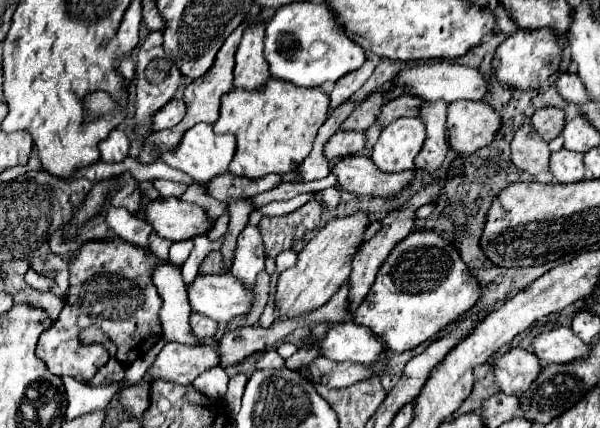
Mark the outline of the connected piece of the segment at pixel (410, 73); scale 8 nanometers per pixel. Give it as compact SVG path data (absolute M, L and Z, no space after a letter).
M435 62L435 64L421 64L401 70L393 84L401 86L405 94L417 94L421 100L439 100L443 98L447 104L455 100L481 100L487 92L487 80L473 68L461 66L461 64L447 64L447 62Z

